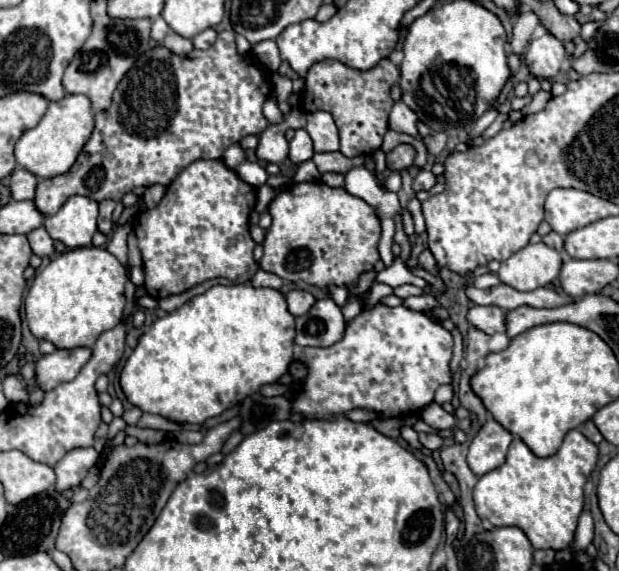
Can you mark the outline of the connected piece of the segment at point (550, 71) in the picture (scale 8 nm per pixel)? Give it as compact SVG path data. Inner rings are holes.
M543 35L529 43L525 51L525 63L529 71L539 79L551 79L559 73L563 59L567 57L565 47L553 35Z

